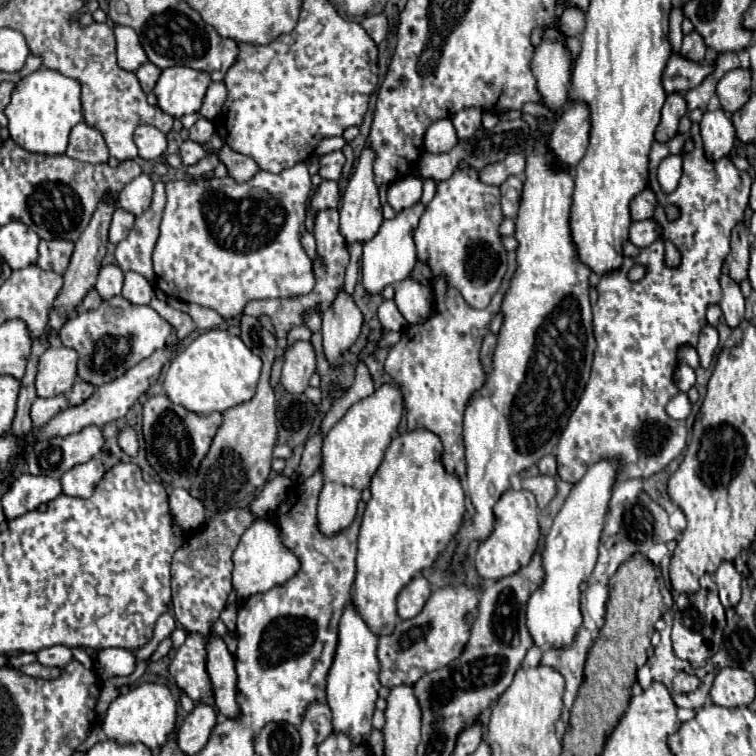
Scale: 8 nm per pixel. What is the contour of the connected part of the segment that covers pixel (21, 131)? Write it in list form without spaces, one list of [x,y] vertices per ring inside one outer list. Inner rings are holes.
[[[39,68],[37,72],[25,76],[17,84],[13,98],[5,108],[5,116],[9,120],[7,128],[13,142],[35,154],[65,154],[73,126],[83,120],[79,90],[77,80],[65,78],[57,70]]]

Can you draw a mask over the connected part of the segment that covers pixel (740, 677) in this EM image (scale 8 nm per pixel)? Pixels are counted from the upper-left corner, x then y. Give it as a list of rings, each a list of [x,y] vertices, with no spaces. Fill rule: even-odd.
[[[721,668],[711,688],[711,700],[717,706],[749,706],[755,700],[755,680],[743,668]]]

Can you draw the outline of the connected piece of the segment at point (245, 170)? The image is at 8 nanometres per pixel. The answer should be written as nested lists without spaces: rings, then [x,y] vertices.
[[[227,144],[221,148],[219,152],[219,158],[221,162],[227,166],[227,172],[229,176],[235,180],[235,182],[247,182],[249,178],[253,178],[257,172],[259,172],[259,166],[245,154],[239,154],[235,152],[233,148],[229,148]]]

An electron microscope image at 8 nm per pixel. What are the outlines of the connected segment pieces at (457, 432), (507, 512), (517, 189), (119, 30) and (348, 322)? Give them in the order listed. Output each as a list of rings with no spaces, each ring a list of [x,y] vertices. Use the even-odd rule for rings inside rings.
[[[445,278],[433,280],[435,312],[429,322],[407,328],[401,340],[391,346],[385,372],[395,378],[403,392],[407,410],[407,428],[415,430],[425,426],[433,430],[443,442],[445,468],[457,476],[465,472],[465,448],[463,448],[463,410],[475,390],[485,382],[485,372],[479,362],[481,338],[487,334],[487,326],[499,312],[505,286],[493,296],[485,310],[471,308],[457,288],[451,288]]]
[[[507,490],[493,508],[495,512],[495,528],[493,534],[483,540],[475,554],[475,568],[485,580],[499,580],[515,574],[519,568],[527,566],[537,550],[541,532],[539,532],[539,508],[535,496],[529,490]]]
[[[509,176],[501,184],[503,216],[507,216],[507,218],[515,218],[517,216],[517,206],[519,206],[519,198],[521,198],[521,186],[523,186],[523,182],[517,176]]]
[[[115,26],[115,40],[117,40],[117,64],[123,70],[135,72],[141,64],[147,62],[147,56],[133,28]]]
[[[343,290],[339,292],[333,306],[323,314],[323,352],[333,368],[343,366],[345,352],[359,338],[363,316]]]

